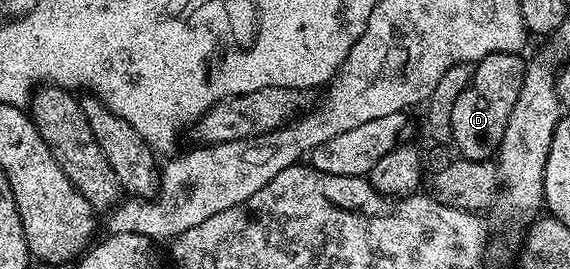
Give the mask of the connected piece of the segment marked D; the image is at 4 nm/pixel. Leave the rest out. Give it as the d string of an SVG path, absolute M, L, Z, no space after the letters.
M495 53L475 62L470 83L466 91L458 95L450 115L451 144L456 145L460 152L457 154L463 160L491 161L497 156L510 113L521 94L526 66L522 58L520 53Z

